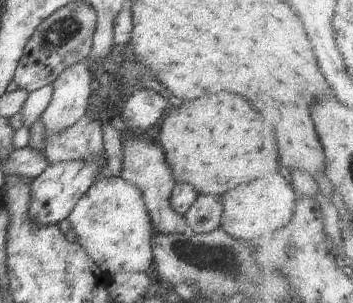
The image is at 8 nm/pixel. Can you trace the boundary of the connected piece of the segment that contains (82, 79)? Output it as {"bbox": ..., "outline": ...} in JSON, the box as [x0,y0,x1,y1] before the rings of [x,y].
{"bbox":[42,61,93,134],"outline":[[[88,61],[71,64],[52,83],[51,103],[42,113],[42,122],[47,133],[54,134],[77,123],[88,108],[93,74],[88,70]]]}

